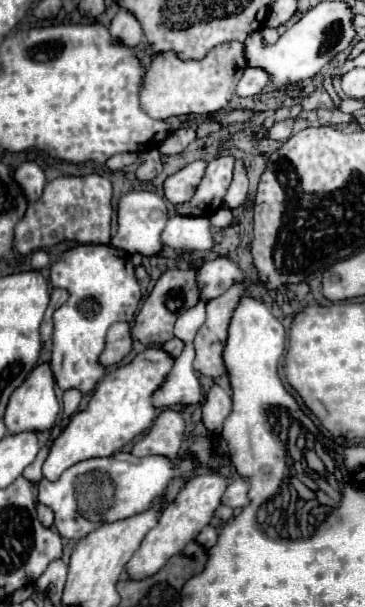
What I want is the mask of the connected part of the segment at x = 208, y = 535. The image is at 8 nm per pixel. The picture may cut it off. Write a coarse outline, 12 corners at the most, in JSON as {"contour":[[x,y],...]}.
{"contour":[[211,525],[200,532],[196,541],[206,549],[216,544],[218,533]]}

